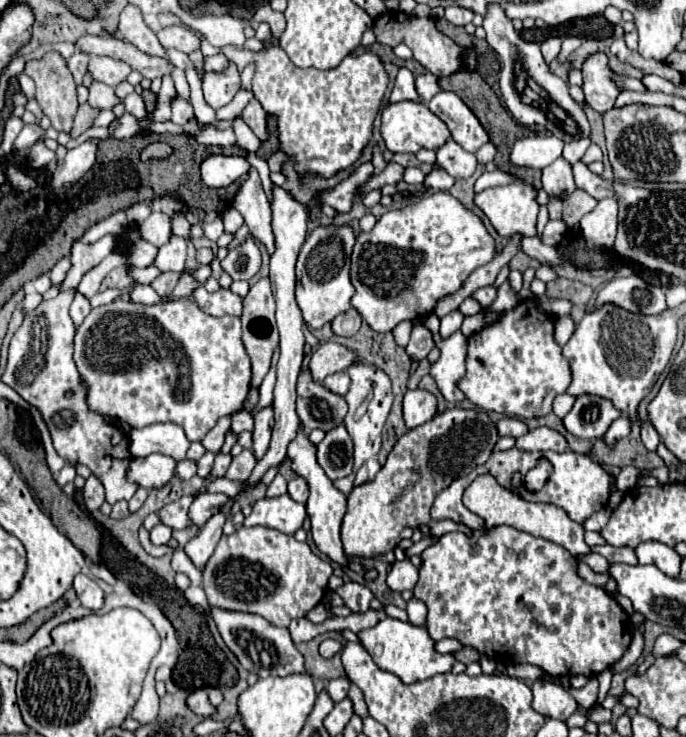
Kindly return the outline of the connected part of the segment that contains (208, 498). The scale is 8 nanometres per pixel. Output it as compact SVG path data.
M203 493L203 495L197 495L189 507L189 519L193 525L197 527L203 527L205 521L209 519L209 515L213 515L213 511L217 511L217 507L221 503L227 501L227 495L223 493Z

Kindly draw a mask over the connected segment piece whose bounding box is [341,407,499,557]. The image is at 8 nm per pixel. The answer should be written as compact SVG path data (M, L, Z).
M461 407L447 409L425 425L401 435L375 479L353 487L347 495L347 513L341 523L341 541L347 557L373 557L393 551L401 541L399 533L403 527L429 523L429 509L437 493L449 487L457 477L485 463L497 439L495 423L491 423L487 413Z

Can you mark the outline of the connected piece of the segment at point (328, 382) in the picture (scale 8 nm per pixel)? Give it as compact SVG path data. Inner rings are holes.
M339 371L339 373L333 373L329 377L325 377L325 381L321 383L323 387L327 387L329 391L337 393L337 395L345 395L349 391L349 385L351 385L351 379L345 371Z

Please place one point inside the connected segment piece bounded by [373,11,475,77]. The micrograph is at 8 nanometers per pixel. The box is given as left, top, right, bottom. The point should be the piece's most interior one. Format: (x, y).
(442, 56)

